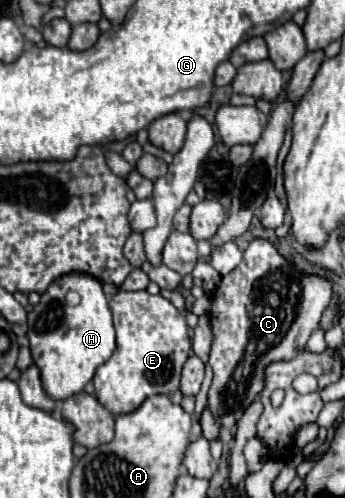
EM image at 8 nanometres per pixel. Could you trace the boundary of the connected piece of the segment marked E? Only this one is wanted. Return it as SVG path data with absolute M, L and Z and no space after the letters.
M118 291L110 299L110 303L112 303L110 309L114 315L114 329L116 329L116 351L106 363L102 363L96 369L94 387L96 387L96 397L100 399L100 403L112 415L122 415L122 413L134 411L146 397L172 395L174 391L178 391L180 371L192 349L192 339L190 339L184 317L162 295L150 295L148 291Z

